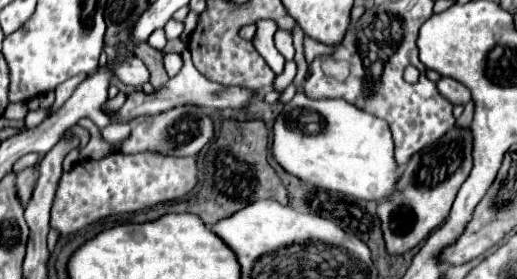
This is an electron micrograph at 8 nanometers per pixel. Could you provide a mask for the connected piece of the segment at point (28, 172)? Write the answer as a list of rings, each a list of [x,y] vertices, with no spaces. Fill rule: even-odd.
[[[28,167],[28,169],[22,169],[16,177],[16,187],[18,187],[18,197],[20,201],[26,205],[32,197],[32,191],[34,191],[34,185],[36,185],[36,179],[38,179],[38,171],[36,167]]]

